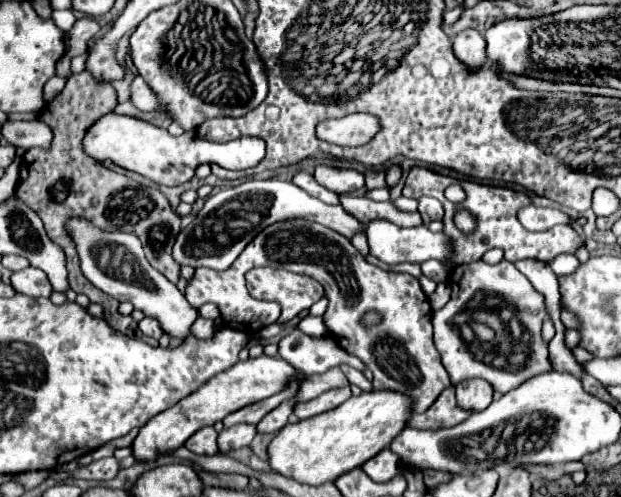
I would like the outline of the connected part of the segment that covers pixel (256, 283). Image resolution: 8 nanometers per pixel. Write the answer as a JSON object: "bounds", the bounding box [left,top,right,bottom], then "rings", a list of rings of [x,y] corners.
{"bounds":[247,268,323,324],"rings":[[[273,268],[249,270],[247,288],[253,298],[271,298],[281,304],[281,315],[276,322],[279,324],[288,322],[303,310],[309,310],[323,296],[323,288],[317,280]]]}

